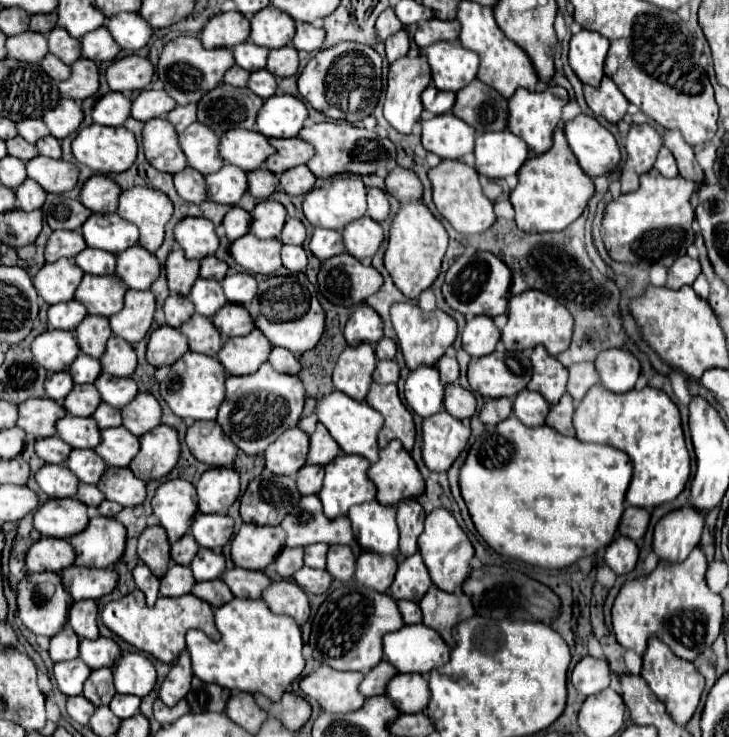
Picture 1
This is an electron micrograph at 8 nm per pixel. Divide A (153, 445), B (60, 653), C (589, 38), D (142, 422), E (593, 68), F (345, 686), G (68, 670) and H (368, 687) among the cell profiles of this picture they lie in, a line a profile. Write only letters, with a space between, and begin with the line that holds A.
A
B
C E
D
F
G
H

